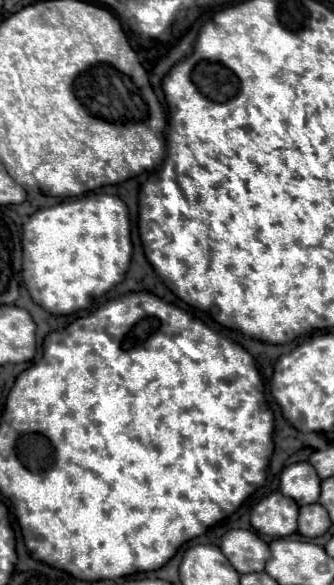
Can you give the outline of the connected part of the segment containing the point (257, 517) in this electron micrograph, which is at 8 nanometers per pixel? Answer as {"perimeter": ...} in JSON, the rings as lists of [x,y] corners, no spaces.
{"perimeter":[[[273,492],[265,496],[251,512],[251,526],[265,536],[289,536],[297,532],[299,506],[295,500]]]}

